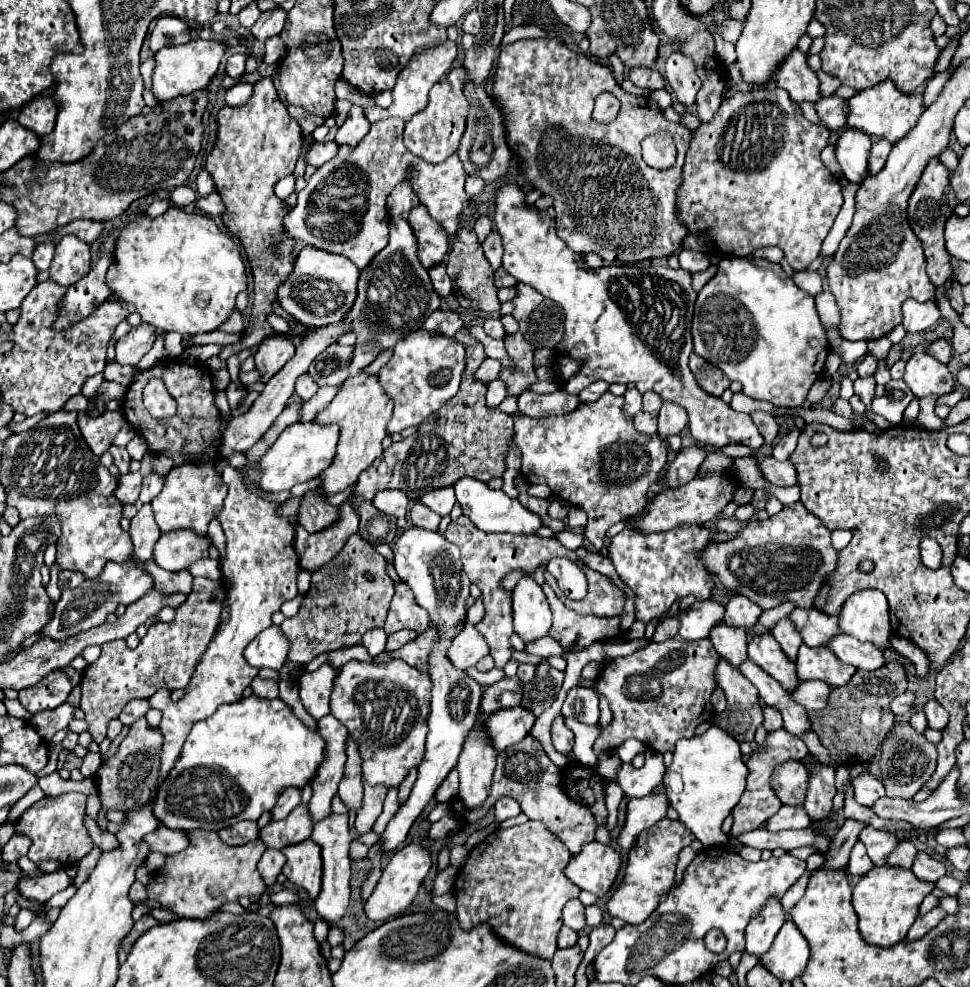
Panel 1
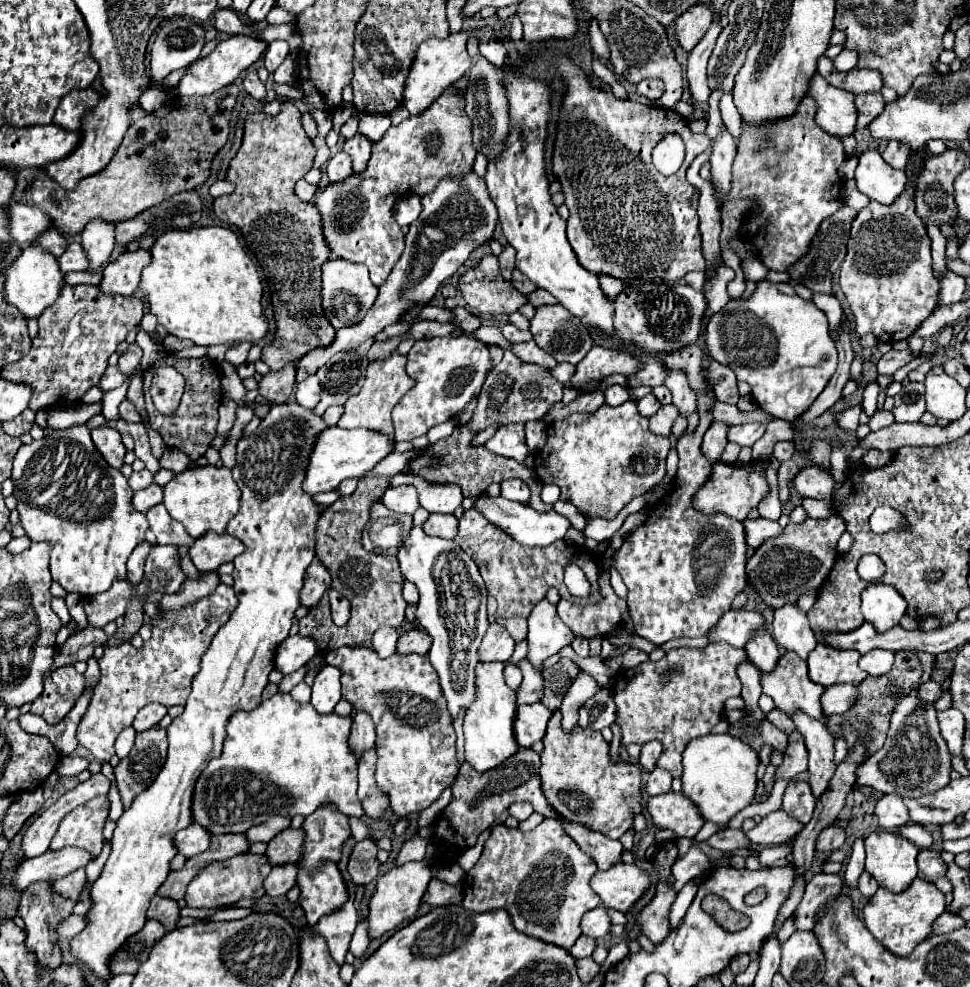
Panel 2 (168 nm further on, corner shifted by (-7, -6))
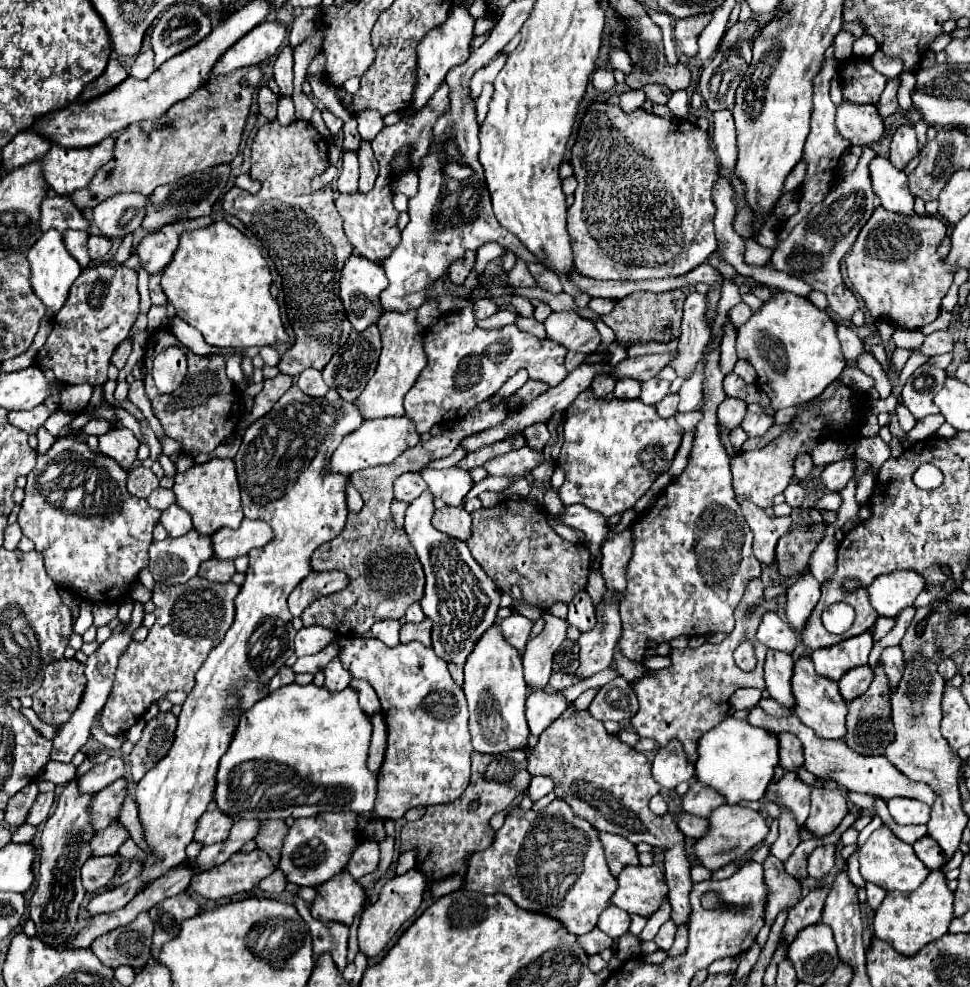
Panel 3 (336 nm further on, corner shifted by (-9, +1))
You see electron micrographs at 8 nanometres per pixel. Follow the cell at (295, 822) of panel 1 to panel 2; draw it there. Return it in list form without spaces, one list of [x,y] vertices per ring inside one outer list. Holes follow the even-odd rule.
[[[284,829],[272,841],[268,841],[266,857],[272,865],[296,863],[300,861],[300,853],[304,853],[304,829]]]

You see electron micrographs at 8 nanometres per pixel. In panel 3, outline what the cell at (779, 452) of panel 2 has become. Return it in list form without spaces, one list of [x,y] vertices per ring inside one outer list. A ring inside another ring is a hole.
[[[800,456],[798,460],[796,460],[796,478],[798,480],[806,480],[810,474],[812,474],[812,468],[814,468],[814,464],[812,464],[812,458],[810,456]]]

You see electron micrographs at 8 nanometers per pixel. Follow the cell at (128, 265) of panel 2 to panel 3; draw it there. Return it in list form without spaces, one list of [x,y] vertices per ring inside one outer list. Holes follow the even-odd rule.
[[[194,218],[194,220],[186,220],[186,222],[174,222],[170,226],[164,226],[160,230],[150,232],[140,246],[136,248],[142,266],[150,272],[156,274],[160,272],[174,256],[174,250],[178,248],[178,238],[184,230],[194,230],[194,228],[202,228],[202,226],[210,226],[212,218]]]

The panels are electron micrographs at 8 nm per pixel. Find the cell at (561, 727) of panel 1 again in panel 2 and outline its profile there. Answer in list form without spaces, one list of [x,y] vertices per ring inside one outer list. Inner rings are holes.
[[[580,673],[576,677],[576,681],[572,683],[572,687],[566,693],[566,697],[562,701],[562,707],[560,707],[560,711],[562,711],[562,729],[566,733],[570,733],[572,727],[578,725],[578,709],[580,709],[580,705],[586,699],[594,697],[598,693],[598,689],[600,689],[598,683],[590,675]]]

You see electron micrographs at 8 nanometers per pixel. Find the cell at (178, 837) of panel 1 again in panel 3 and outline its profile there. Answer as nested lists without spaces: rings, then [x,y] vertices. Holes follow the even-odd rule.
[[[218,808],[208,810],[206,814],[202,814],[202,818],[198,822],[198,828],[194,832],[194,840],[200,844],[206,844],[206,846],[222,842],[228,838],[232,824],[234,824],[234,820],[226,818],[226,814],[222,814]]]

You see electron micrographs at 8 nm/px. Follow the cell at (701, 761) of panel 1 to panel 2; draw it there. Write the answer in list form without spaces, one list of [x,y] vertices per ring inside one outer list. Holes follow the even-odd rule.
[[[728,733],[692,739],[684,749],[682,793],[696,805],[704,821],[716,823],[722,831],[738,811],[754,801],[756,765],[758,753]]]

